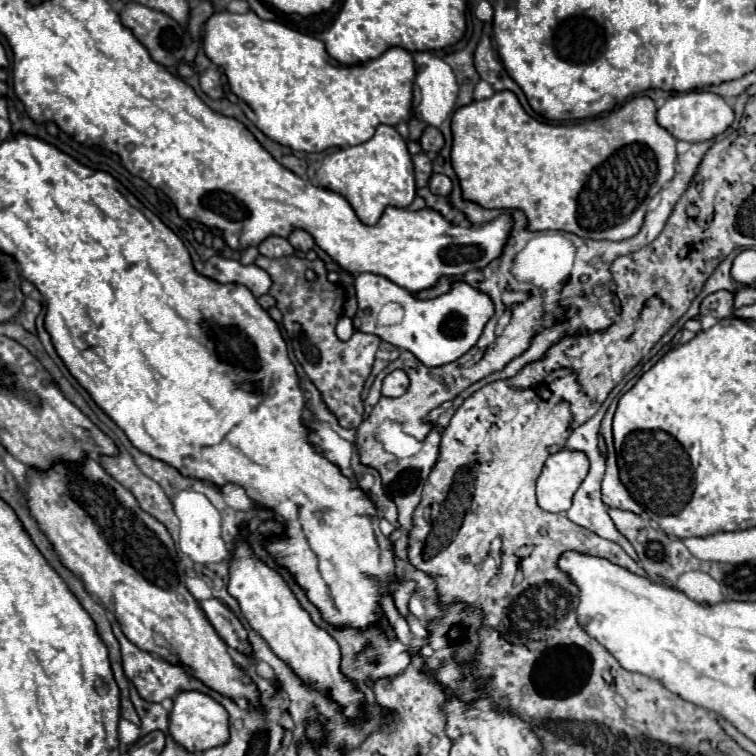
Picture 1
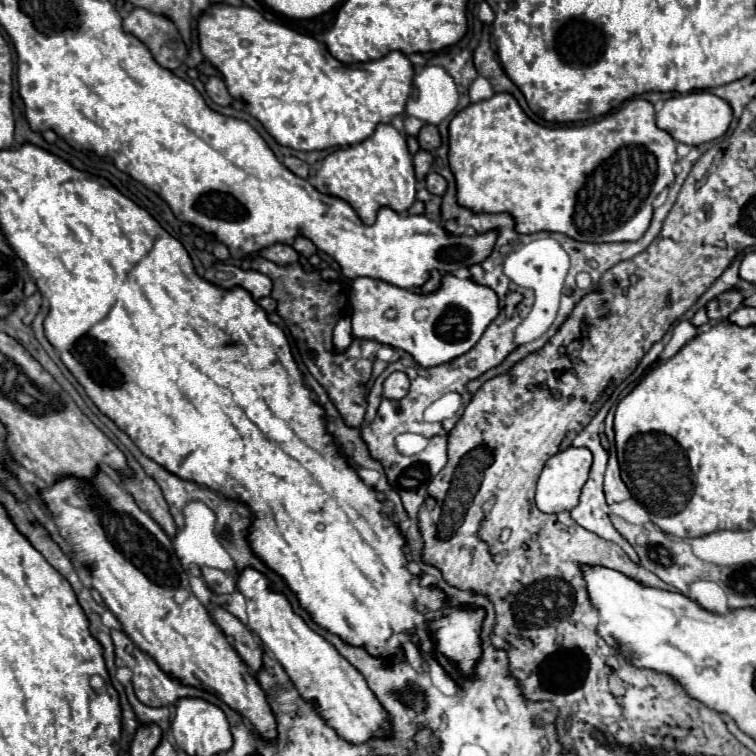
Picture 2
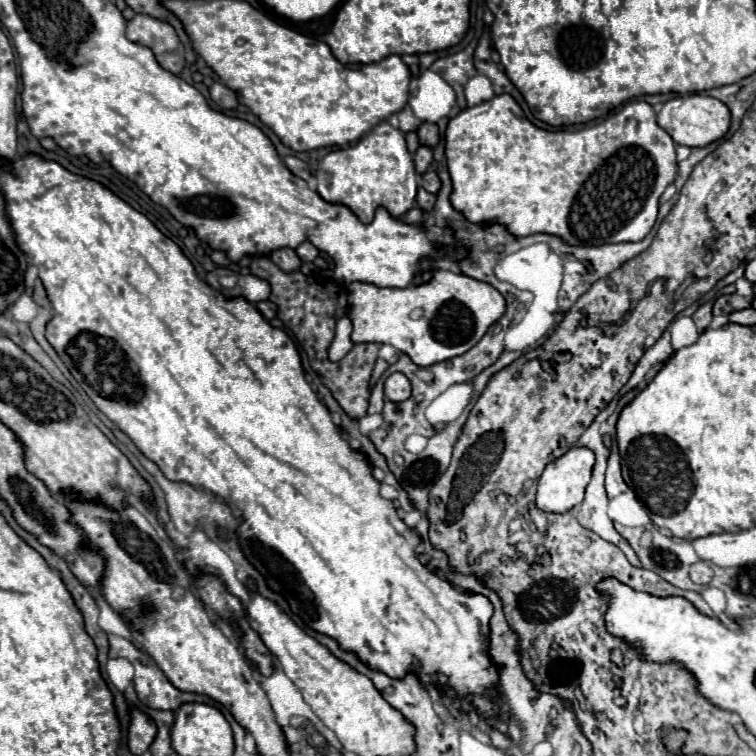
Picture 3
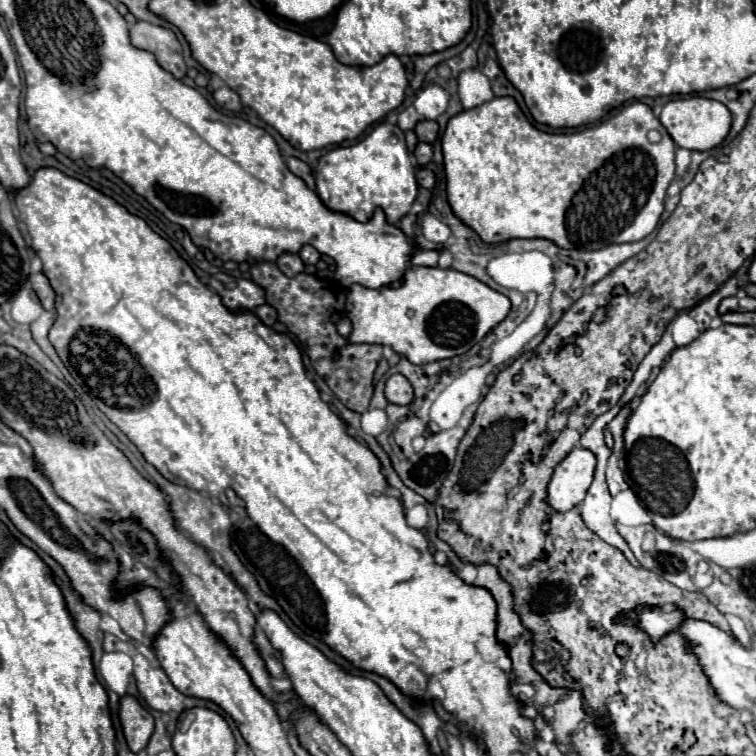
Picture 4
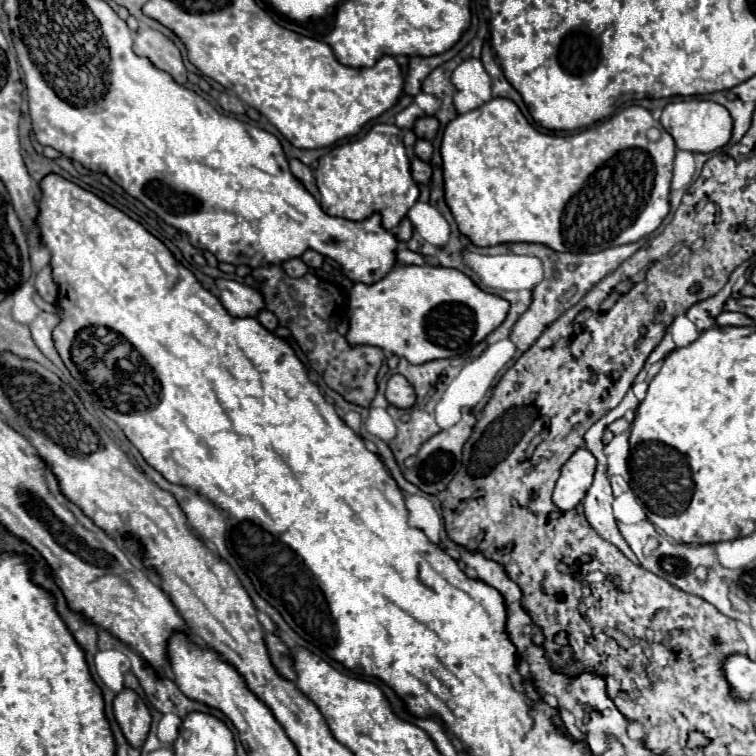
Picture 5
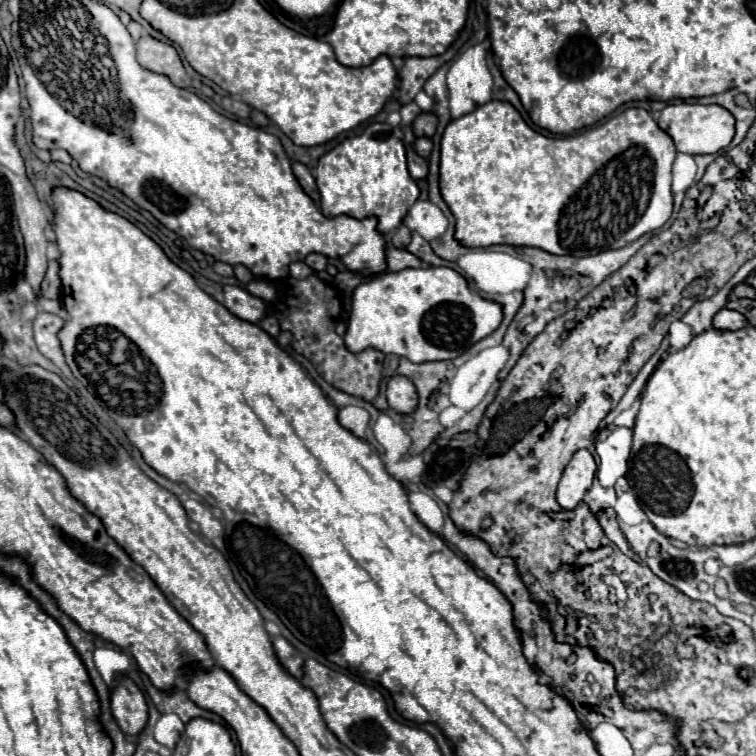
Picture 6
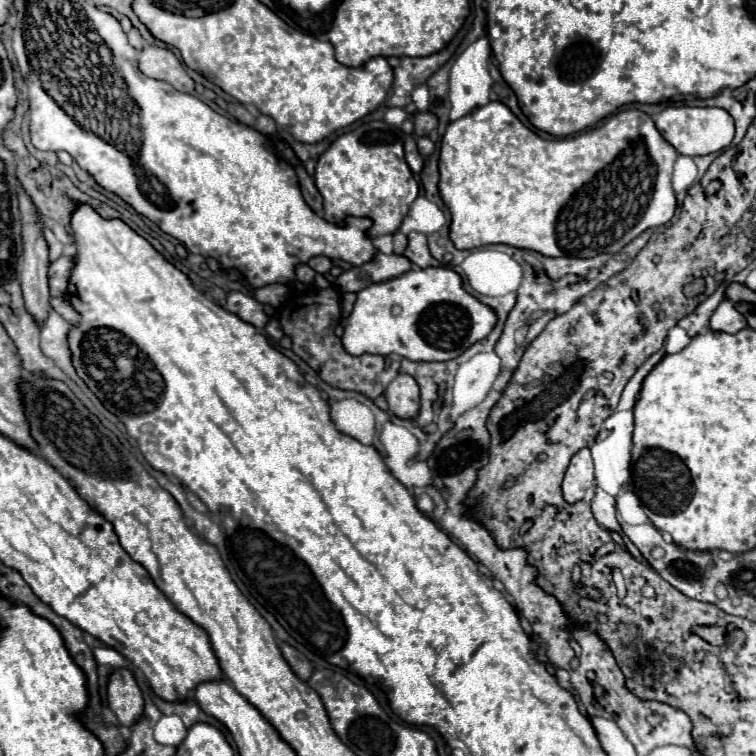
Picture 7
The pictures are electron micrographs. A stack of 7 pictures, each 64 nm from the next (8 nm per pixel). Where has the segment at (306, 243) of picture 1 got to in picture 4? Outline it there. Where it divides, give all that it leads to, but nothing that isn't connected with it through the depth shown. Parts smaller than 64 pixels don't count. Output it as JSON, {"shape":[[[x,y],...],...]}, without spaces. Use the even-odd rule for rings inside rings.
{"shape":[[[306,244],[306,246],[302,246],[302,250],[298,252],[298,256],[302,258],[304,264],[316,264],[318,258],[320,258],[320,252],[316,248],[312,248],[310,244]]]}

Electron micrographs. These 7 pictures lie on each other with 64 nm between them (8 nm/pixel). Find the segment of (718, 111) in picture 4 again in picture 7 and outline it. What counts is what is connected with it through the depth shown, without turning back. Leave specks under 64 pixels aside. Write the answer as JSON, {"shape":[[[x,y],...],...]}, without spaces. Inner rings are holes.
{"shape":[[[668,106],[656,116],[660,134],[684,156],[700,156],[724,150],[734,138],[734,120],[724,108],[698,108],[698,106]]]}

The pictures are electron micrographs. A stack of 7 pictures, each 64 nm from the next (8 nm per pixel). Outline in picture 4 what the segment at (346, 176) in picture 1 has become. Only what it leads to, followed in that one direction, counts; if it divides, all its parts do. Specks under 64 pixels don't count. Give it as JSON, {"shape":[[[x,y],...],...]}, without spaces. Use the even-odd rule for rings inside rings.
{"shape":[[[380,122],[360,142],[324,154],[316,168],[316,192],[330,210],[344,212],[358,222],[368,222],[374,210],[382,208],[388,222],[396,224],[410,212],[418,192],[416,166],[408,156],[404,132],[398,126]]]}

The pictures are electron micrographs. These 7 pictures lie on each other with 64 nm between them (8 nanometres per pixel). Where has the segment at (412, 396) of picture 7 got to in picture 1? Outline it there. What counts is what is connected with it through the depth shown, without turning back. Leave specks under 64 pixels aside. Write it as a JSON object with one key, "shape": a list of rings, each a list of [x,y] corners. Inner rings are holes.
{"shape":[[[394,370],[382,382],[382,396],[390,396],[390,398],[402,396],[406,392],[408,384],[410,384],[410,380],[408,380],[406,372],[404,370]]]}

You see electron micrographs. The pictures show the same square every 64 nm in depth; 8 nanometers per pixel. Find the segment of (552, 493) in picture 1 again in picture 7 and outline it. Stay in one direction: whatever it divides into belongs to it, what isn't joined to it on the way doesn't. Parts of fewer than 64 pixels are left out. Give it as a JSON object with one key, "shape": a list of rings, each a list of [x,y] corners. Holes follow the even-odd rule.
{"shape":[[[588,448],[576,452],[568,464],[564,482],[562,482],[562,498],[568,504],[580,502],[586,496],[586,490],[594,484],[594,462]]]}

